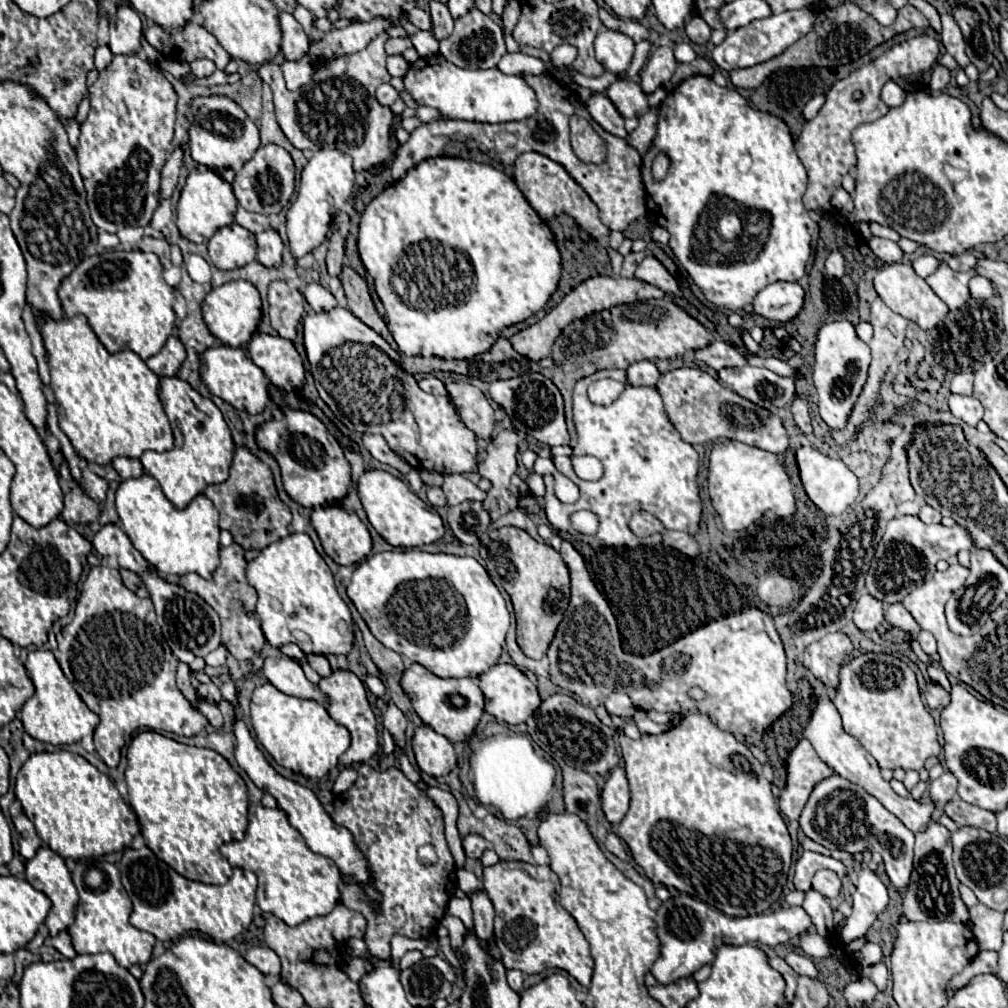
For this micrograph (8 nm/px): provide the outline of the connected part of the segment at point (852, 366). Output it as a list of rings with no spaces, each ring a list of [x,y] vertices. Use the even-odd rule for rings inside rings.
[[[847,320],[829,322],[821,326],[815,342],[815,366],[813,384],[819,398],[819,414],[829,424],[829,428],[843,428],[845,420],[867,380],[867,368],[871,362],[869,346],[861,342],[855,334],[855,326]]]

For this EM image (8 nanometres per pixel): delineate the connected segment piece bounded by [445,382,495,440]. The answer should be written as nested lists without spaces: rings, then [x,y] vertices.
[[[447,382],[445,384],[453,406],[457,408],[457,414],[461,422],[475,432],[481,440],[491,440],[495,422],[493,422],[493,408],[485,394],[475,388],[473,384],[465,382]]]

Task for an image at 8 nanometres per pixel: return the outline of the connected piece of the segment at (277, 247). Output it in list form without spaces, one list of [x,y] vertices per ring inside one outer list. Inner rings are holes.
[[[269,228],[257,232],[255,238],[257,238],[257,260],[265,266],[277,266],[281,262],[281,252],[283,252],[283,242],[277,230]]]

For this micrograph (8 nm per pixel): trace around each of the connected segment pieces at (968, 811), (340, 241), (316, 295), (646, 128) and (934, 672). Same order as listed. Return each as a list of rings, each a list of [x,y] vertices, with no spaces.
[[[961,798],[949,800],[949,802],[943,806],[943,810],[945,810],[945,814],[947,814],[957,826],[977,826],[977,828],[983,828],[983,830],[995,834],[997,822],[995,822],[995,814],[989,812],[989,810],[971,806],[971,804],[963,802]]]
[[[335,230],[329,238],[329,250],[327,250],[327,270],[331,276],[339,276],[343,270],[345,260],[345,238],[339,230]]]
[[[307,284],[307,288],[305,288],[303,294],[305,294],[309,306],[315,312],[327,312],[327,310],[331,310],[331,308],[337,306],[333,294],[327,288],[323,288],[321,284]]]
[[[649,108],[643,116],[639,116],[639,126],[627,136],[627,142],[641,154],[645,154],[649,150],[649,144],[653,142],[655,126],[657,126],[657,108]]]
[[[929,664],[927,667],[930,678],[941,685],[947,692],[951,691],[951,684],[947,678],[946,672],[937,665]]]

